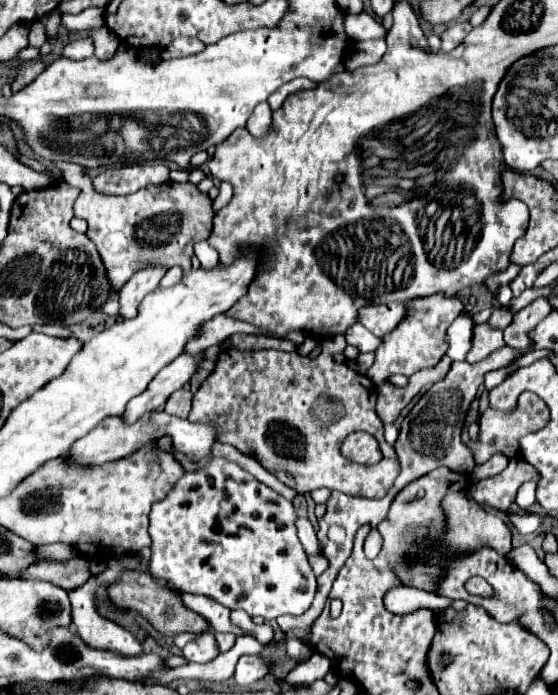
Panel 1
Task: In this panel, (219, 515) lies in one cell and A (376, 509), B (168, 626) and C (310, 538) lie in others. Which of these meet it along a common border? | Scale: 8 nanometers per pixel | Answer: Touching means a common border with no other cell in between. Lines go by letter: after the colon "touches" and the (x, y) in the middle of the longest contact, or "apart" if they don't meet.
A: touches (305, 610)
B: touches (163, 580)
C: touches (298, 537)

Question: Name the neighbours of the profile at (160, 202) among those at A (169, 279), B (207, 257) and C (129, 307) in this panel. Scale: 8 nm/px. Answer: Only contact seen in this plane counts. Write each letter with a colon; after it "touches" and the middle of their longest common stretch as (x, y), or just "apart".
A: touches (179, 267)
B: touches (196, 243)
C: touches (142, 269)

